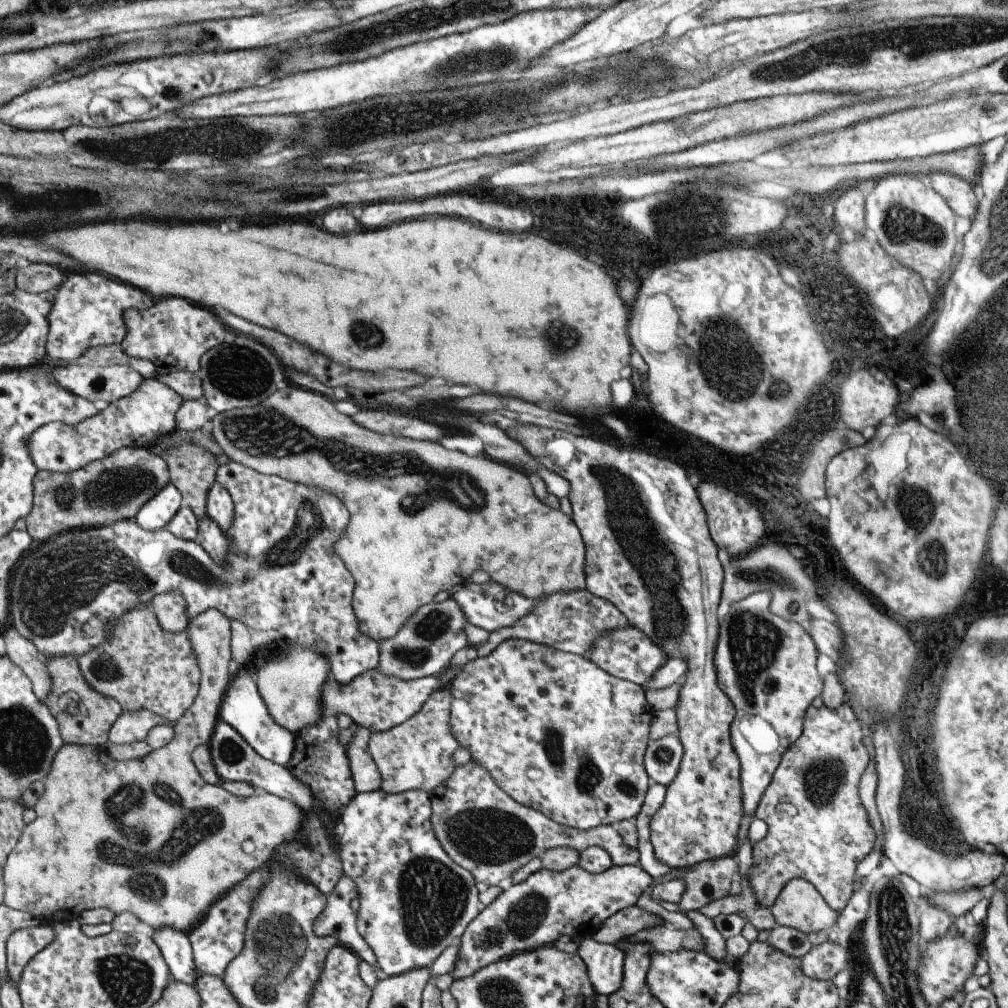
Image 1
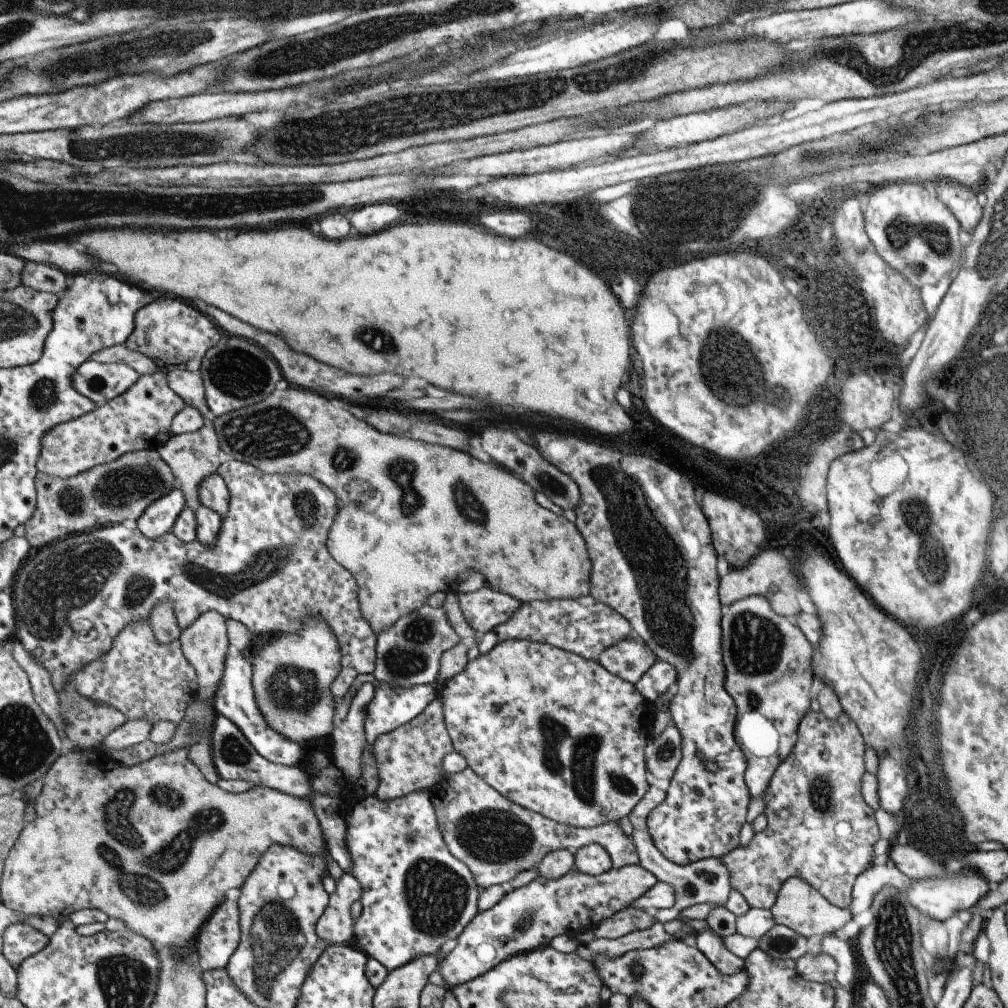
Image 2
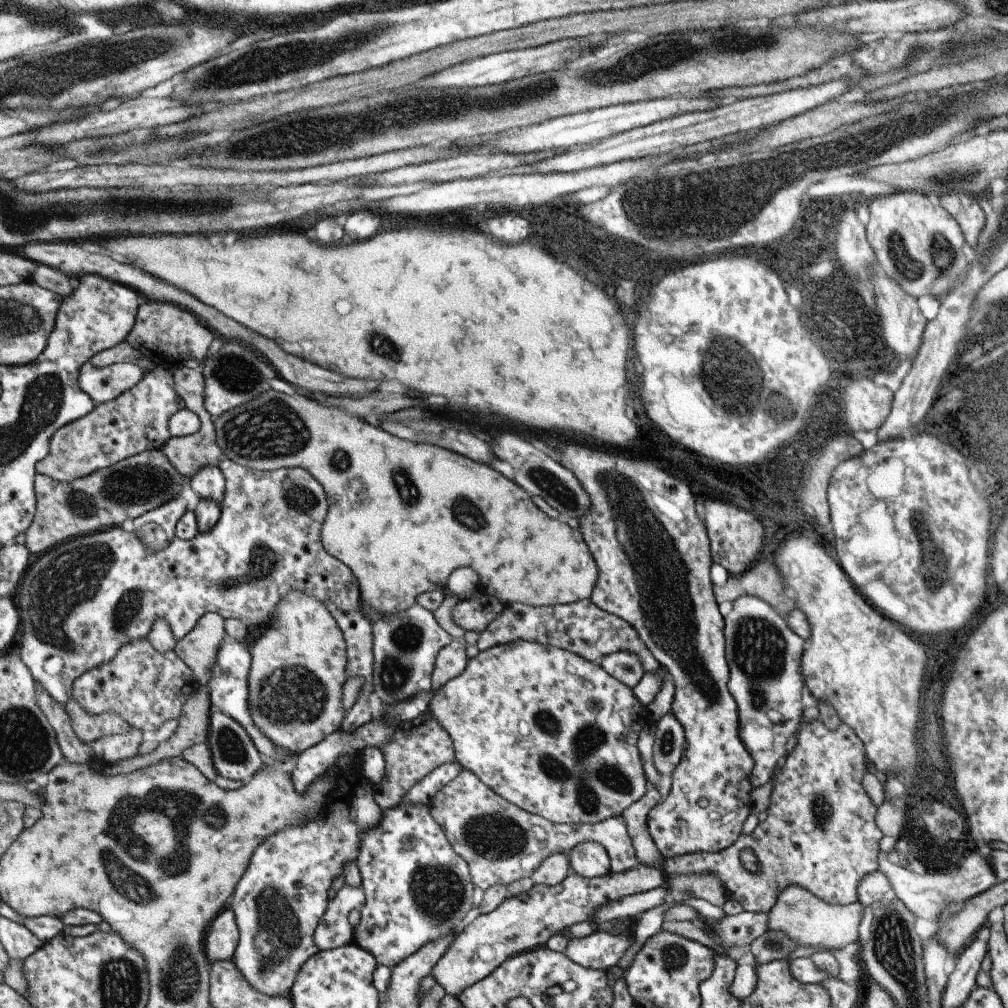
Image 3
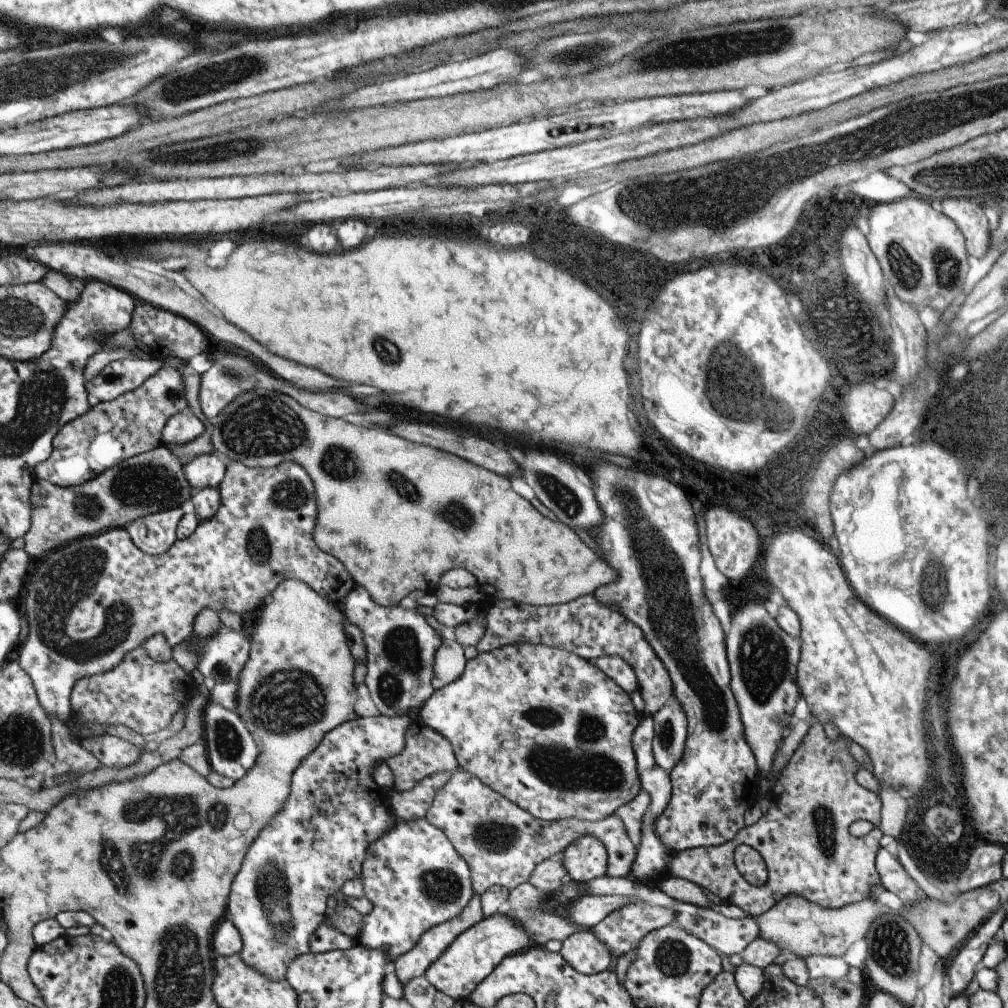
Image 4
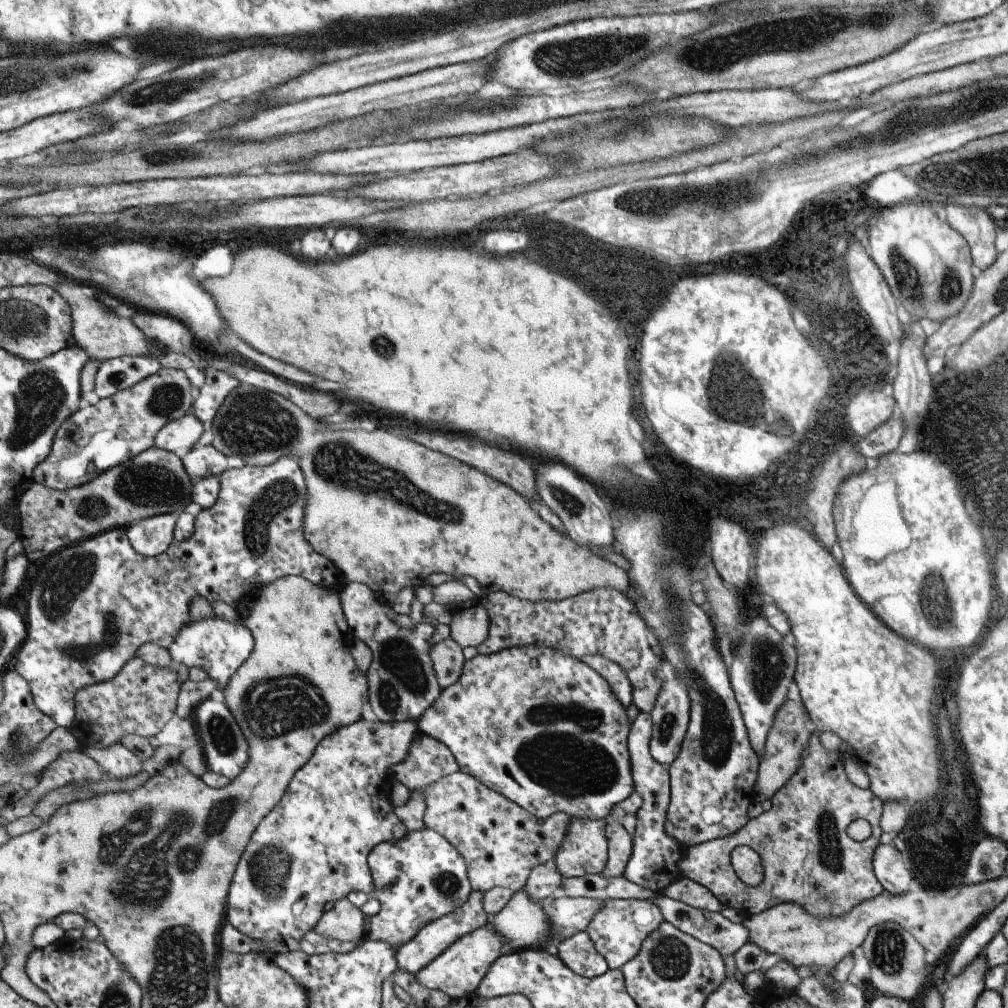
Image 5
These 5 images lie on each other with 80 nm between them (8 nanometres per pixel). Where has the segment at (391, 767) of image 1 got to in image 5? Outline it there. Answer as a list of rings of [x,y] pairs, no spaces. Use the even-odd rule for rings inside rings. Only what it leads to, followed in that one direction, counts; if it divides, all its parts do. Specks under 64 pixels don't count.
[[[417,730],[406,756],[392,766],[390,774],[392,779],[414,791],[457,770],[451,751],[443,743]]]

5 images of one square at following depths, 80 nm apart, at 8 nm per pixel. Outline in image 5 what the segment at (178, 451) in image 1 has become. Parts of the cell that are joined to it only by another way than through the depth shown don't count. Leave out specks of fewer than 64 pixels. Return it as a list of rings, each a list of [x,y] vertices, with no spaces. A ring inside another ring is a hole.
[[[239,385],[227,398],[221,406],[220,411],[213,420],[212,444],[217,450],[224,452],[227,456],[239,456],[247,465],[265,466],[275,462],[281,456],[297,456],[299,466],[303,466],[302,473],[306,481],[306,512],[305,522],[302,533],[307,542],[314,547],[315,551],[330,559],[336,566],[336,569],[342,574],[346,582],[361,583],[371,589],[379,602],[391,604],[396,594],[405,587],[411,587],[425,584],[425,578],[429,574],[443,572],[454,576],[456,580],[463,575],[474,578],[481,586],[481,589],[488,591],[501,591],[506,595],[519,599],[520,601],[560,601],[567,597],[574,597],[585,591],[609,587],[624,593],[628,588],[628,578],[623,569],[616,567],[605,559],[599,558],[587,547],[576,545],[565,533],[558,533],[547,524],[537,513],[531,509],[529,503],[510,486],[492,479],[487,473],[481,472],[471,465],[465,464],[452,456],[440,453],[424,447],[418,442],[407,440],[405,436],[397,436],[395,432],[385,432],[381,428],[375,428],[373,432],[365,430],[329,430],[321,420],[315,420],[307,414],[303,414],[297,406],[293,406],[289,400],[285,400],[279,394],[267,392],[267,390],[250,385]]]

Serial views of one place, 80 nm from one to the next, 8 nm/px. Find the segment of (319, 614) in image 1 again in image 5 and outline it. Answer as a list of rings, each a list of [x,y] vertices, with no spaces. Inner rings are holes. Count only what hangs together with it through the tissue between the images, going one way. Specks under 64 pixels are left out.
[[[278,458],[275,462],[265,466],[253,466],[245,464],[241,468],[232,468],[225,471],[220,478],[221,490],[218,496],[218,501],[213,508],[202,509],[196,515],[196,531],[191,538],[184,541],[174,541],[171,543],[170,550],[163,554],[146,557],[139,554],[139,551],[131,544],[128,537],[127,529],[111,529],[105,533],[98,534],[97,537],[88,538],[85,541],[75,543],[65,549],[61,549],[59,554],[51,556],[43,568],[39,570],[37,582],[31,591],[29,597],[29,612],[28,612],[28,635],[26,636],[25,644],[17,654],[15,669],[19,671],[29,682],[32,693],[34,694],[35,704],[47,716],[55,719],[58,726],[69,727],[72,720],[77,716],[76,698],[78,690],[85,689],[87,685],[94,685],[103,681],[110,681],[118,676],[121,670],[129,664],[131,658],[135,657],[138,650],[150,642],[158,642],[165,648],[170,648],[174,644],[175,639],[179,636],[180,630],[183,630],[187,625],[190,625],[191,616],[191,602],[195,596],[202,596],[209,602],[217,602],[222,600],[227,604],[236,606],[241,598],[245,596],[252,597],[255,588],[261,590],[271,582],[287,575],[297,575],[301,578],[307,579],[315,586],[321,587],[326,591],[331,591],[335,594],[343,589],[346,584],[345,578],[339,570],[336,569],[334,563],[330,559],[325,558],[314,547],[307,542],[305,535],[302,533],[302,528],[305,522],[305,508],[306,508],[306,481],[305,475],[299,466],[289,460],[289,458]]]

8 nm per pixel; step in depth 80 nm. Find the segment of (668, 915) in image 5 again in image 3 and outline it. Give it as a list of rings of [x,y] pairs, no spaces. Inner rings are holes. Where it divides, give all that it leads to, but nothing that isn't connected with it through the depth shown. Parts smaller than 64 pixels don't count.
[[[742,911],[736,915],[725,915],[718,927],[708,928],[717,934],[721,938],[721,942],[725,945],[721,946],[725,948],[726,946],[733,945],[748,945],[752,940],[760,937],[768,929],[768,916],[767,913],[756,913],[751,911]]]

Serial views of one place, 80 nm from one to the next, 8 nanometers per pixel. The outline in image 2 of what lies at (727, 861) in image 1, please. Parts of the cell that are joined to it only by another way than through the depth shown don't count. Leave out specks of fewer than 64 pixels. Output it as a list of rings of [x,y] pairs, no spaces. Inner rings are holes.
[[[649,785],[646,788],[645,794],[635,803],[633,809],[628,814],[631,826],[633,827],[632,835],[630,836],[633,841],[639,862],[647,872],[653,874],[657,881],[663,881],[670,884],[674,888],[674,903],[668,909],[661,909],[659,911],[651,911],[651,916],[654,922],[659,921],[664,924],[673,919],[679,919],[680,912],[687,907],[700,904],[710,904],[723,907],[727,900],[729,892],[730,878],[728,875],[727,867],[717,857],[708,859],[701,859],[686,865],[678,865],[669,862],[651,842],[648,835],[648,828],[646,825],[646,818],[649,811],[658,805],[664,799],[665,793],[659,788]]]

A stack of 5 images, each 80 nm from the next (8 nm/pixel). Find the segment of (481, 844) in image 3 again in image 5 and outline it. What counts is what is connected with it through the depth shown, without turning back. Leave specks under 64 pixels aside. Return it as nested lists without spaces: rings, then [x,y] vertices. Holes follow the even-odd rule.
[[[462,771],[442,776],[439,780],[423,788],[426,809],[422,818],[424,826],[441,834],[457,850],[466,864],[466,875],[473,891],[484,893],[493,887],[505,887],[516,891],[523,888],[531,869],[553,859],[567,832],[570,817],[565,813],[553,813],[547,818],[538,819],[523,810],[507,797],[488,789],[477,778]],[[606,818],[605,822],[607,856],[601,875],[605,878],[615,878],[623,874],[628,858],[631,856],[632,838],[615,819]]]

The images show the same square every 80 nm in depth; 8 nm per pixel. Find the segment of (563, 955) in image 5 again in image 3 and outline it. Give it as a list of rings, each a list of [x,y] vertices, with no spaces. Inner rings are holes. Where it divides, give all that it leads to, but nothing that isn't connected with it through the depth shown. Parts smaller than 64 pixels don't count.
[[[595,931],[585,938],[570,938],[564,953],[583,968],[607,971],[621,958],[625,949],[633,946],[633,931],[629,938]]]

